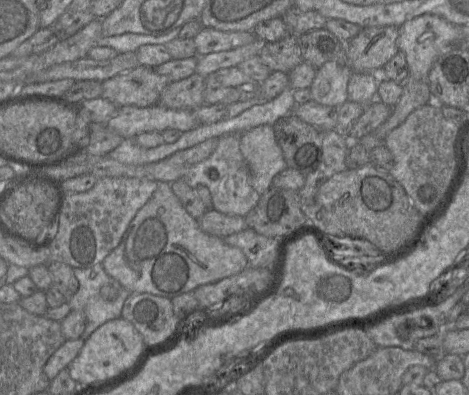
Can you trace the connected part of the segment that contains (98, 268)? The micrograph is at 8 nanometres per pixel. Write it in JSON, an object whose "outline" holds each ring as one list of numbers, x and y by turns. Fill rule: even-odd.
{"outline":[[102,263,87,268,73,268,73,272,79,287,67,303,71,310,85,313,86,327,80,338,86,340,107,321,121,317,124,302,131,293,104,270],[105,284,117,290,115,300,105,300,100,296,99,290]]}

